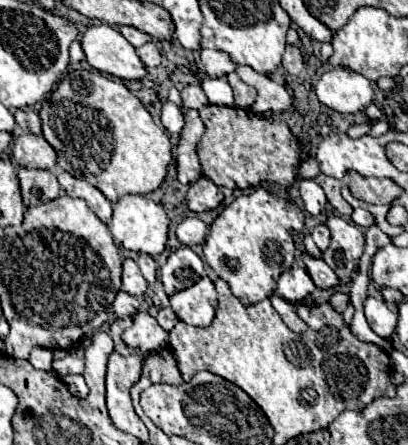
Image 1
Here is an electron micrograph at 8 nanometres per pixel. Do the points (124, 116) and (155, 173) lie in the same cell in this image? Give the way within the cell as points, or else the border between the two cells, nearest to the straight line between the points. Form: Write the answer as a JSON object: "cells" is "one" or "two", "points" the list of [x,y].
{"cells":"one","points":[[141,143]]}

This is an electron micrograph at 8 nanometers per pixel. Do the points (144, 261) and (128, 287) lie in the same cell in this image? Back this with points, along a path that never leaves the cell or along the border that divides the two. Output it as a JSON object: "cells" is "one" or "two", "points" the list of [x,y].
{"cells":"two","points":[[135,257],[137,265],[139,266],[139,269],[141,270],[143,277],[148,281],[148,284]]}

